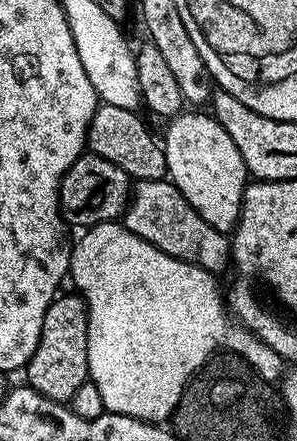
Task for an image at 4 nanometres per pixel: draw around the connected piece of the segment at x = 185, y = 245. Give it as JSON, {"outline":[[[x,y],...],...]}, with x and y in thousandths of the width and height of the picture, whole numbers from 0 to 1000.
{"outline":[[[468,410],[444,422],[434,463],[414,485],[414,508],[468,542],[495,542],[535,569],[576,578],[606,592],[640,592],[650,601],[684,605],[721,624],[768,612],[778,601],[778,546],[761,531],[741,528],[616,442],[582,422],[582,413]]]}

